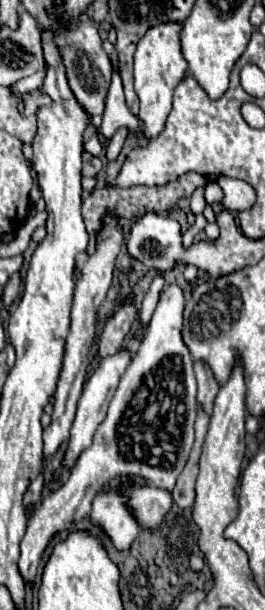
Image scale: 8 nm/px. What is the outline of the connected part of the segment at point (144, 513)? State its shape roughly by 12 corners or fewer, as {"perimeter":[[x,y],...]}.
{"perimeter":[[156,486],[136,488],[140,526],[156,528],[172,496]]}

